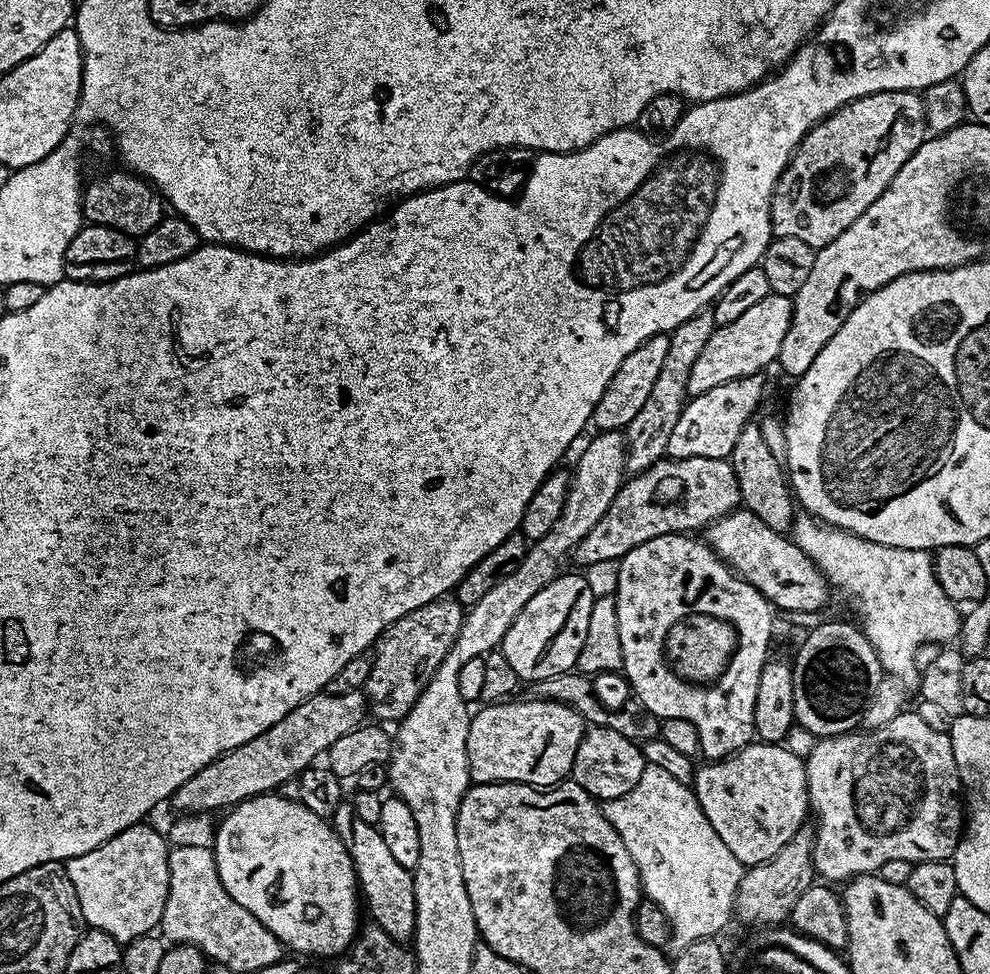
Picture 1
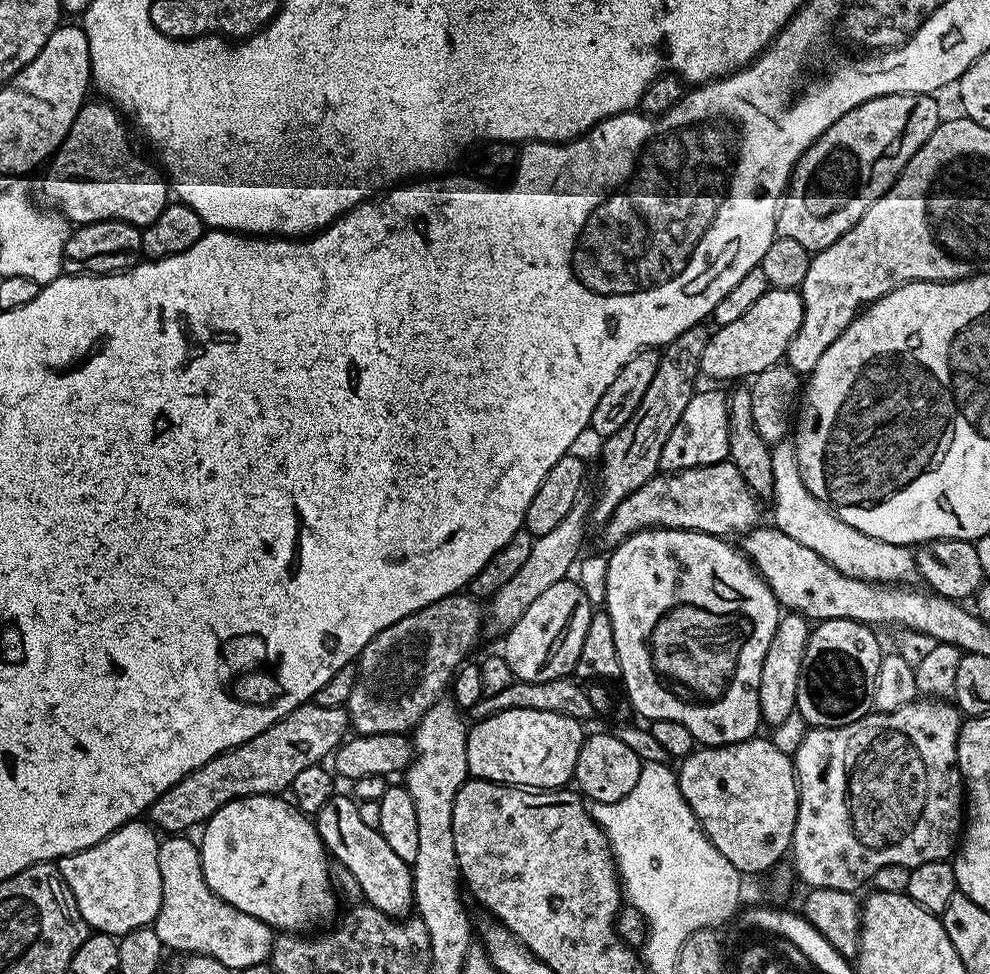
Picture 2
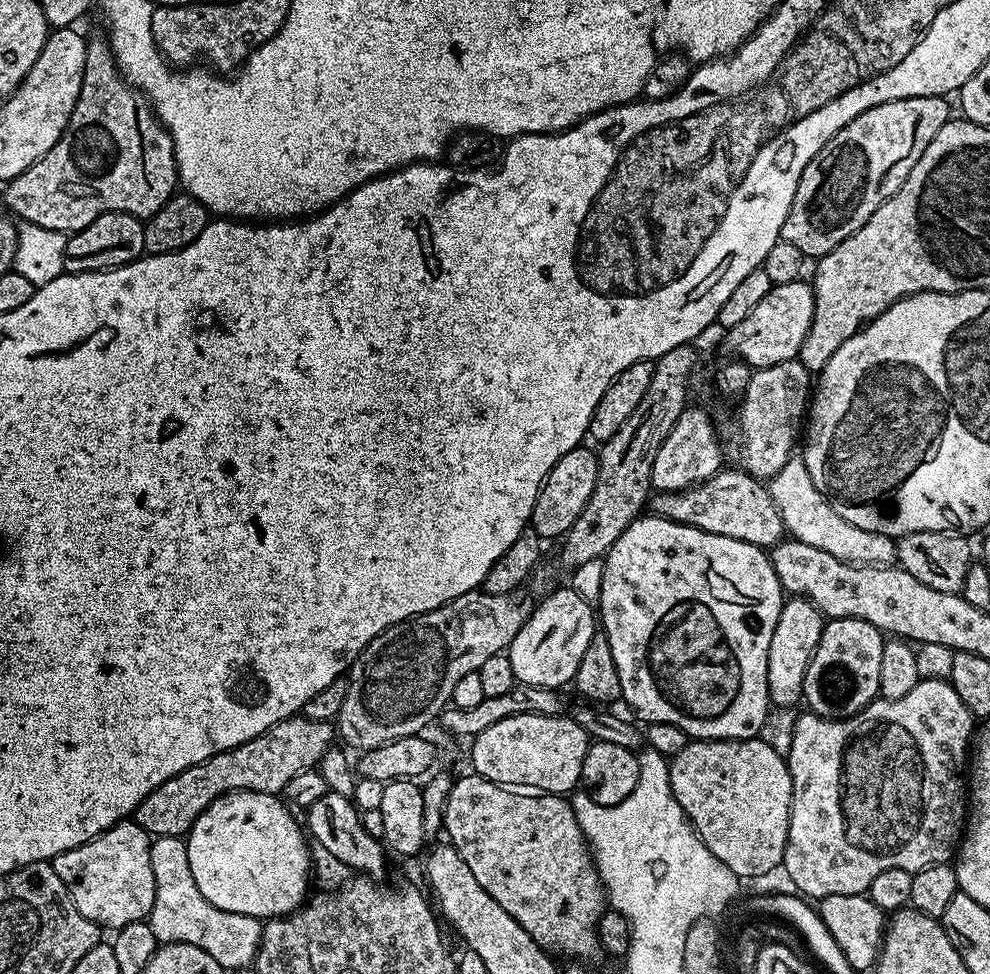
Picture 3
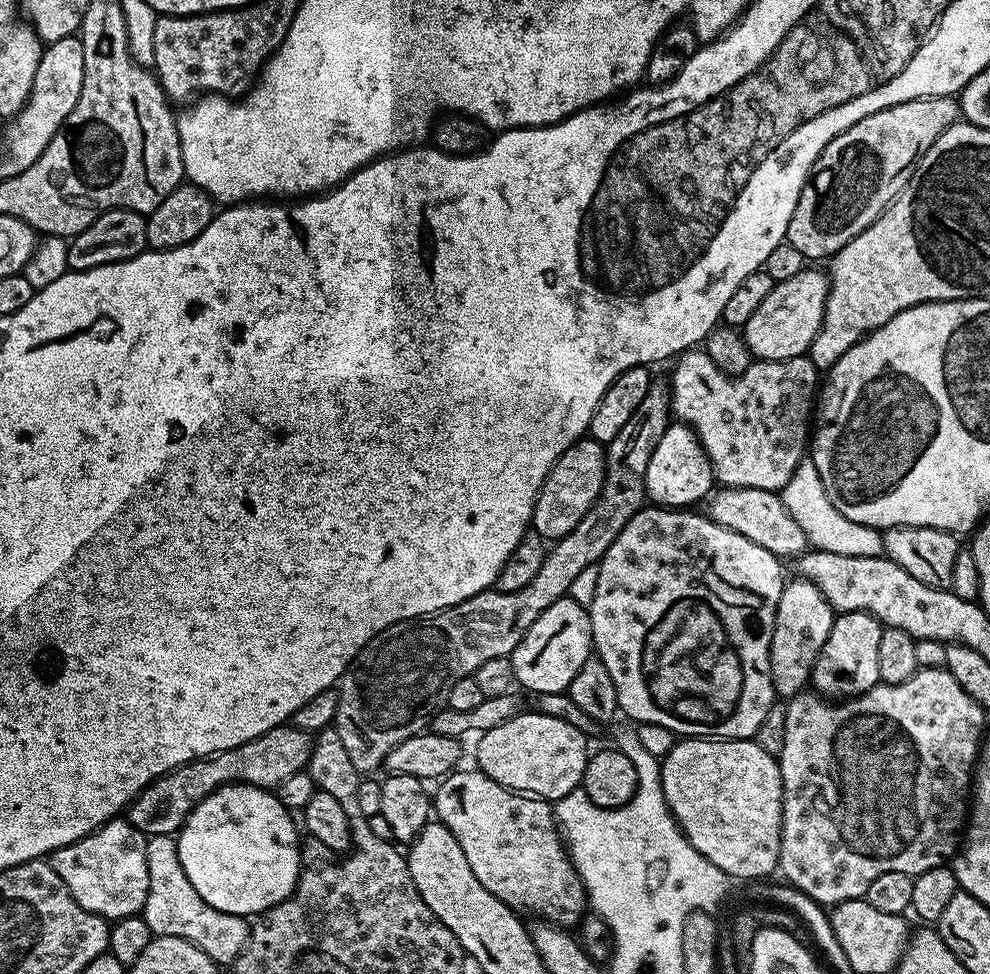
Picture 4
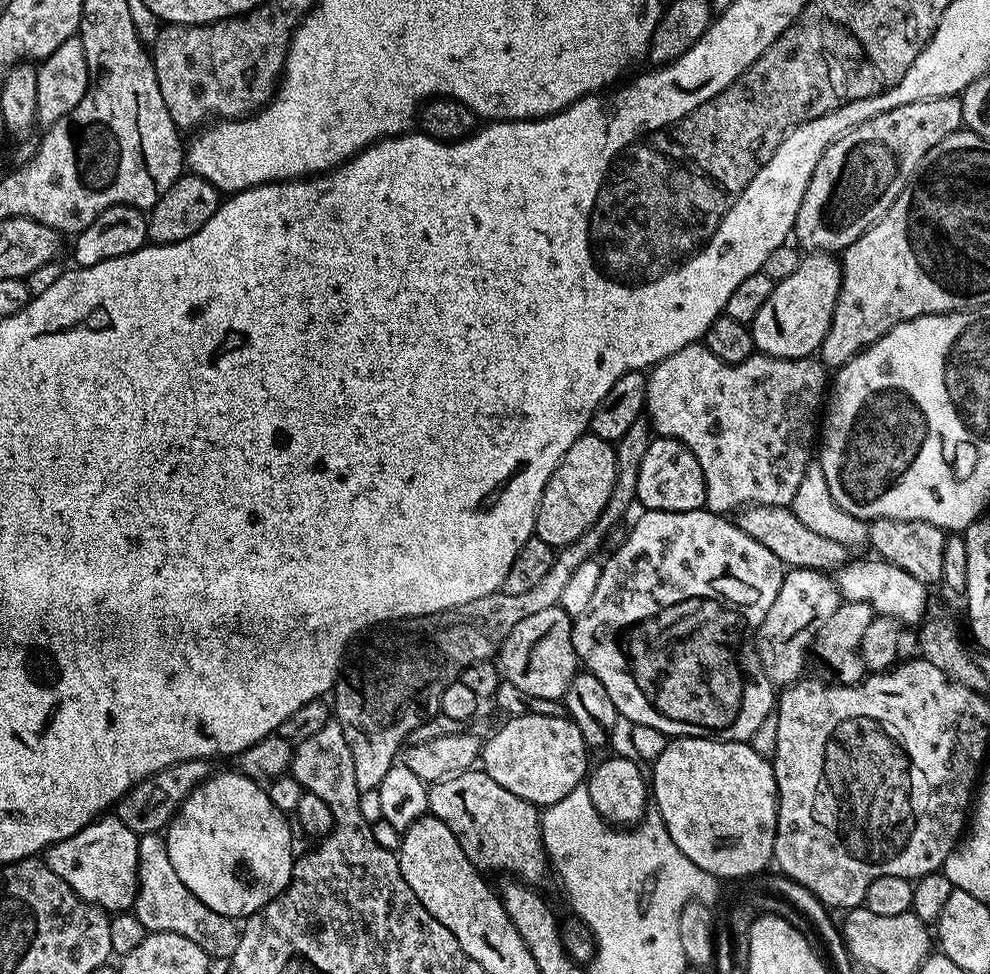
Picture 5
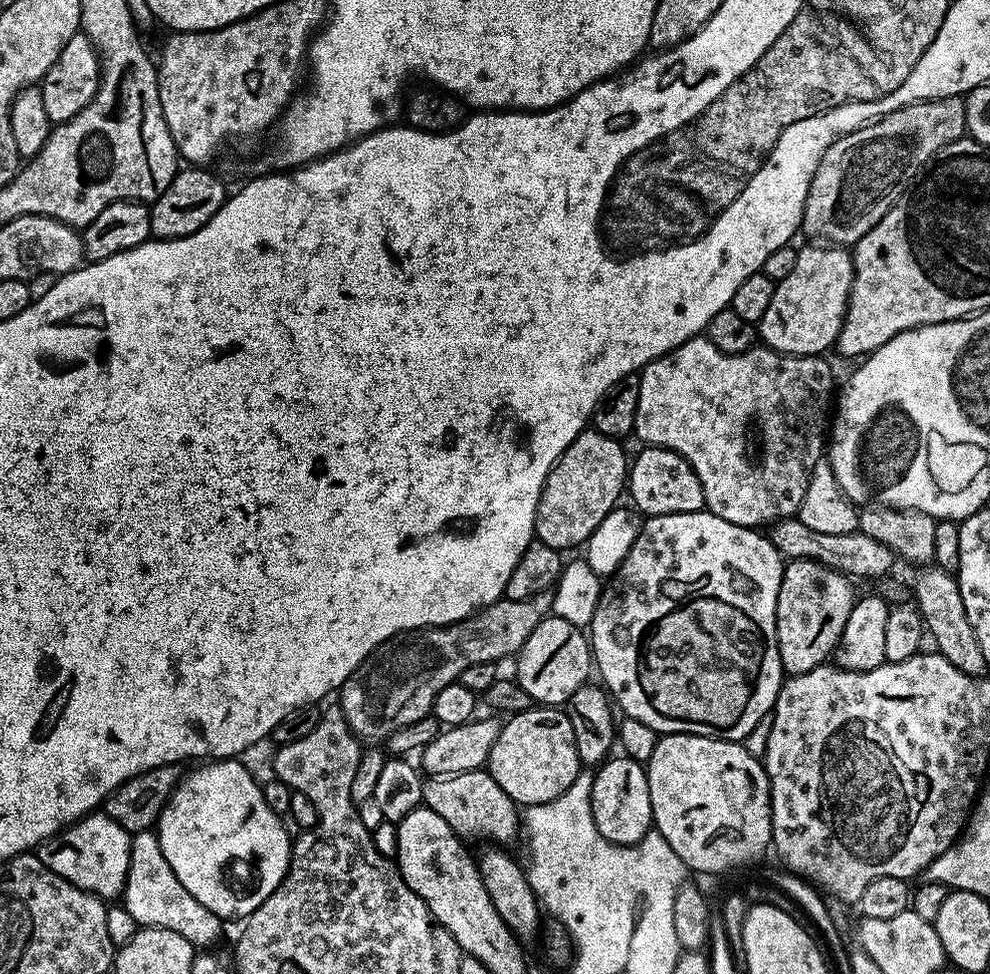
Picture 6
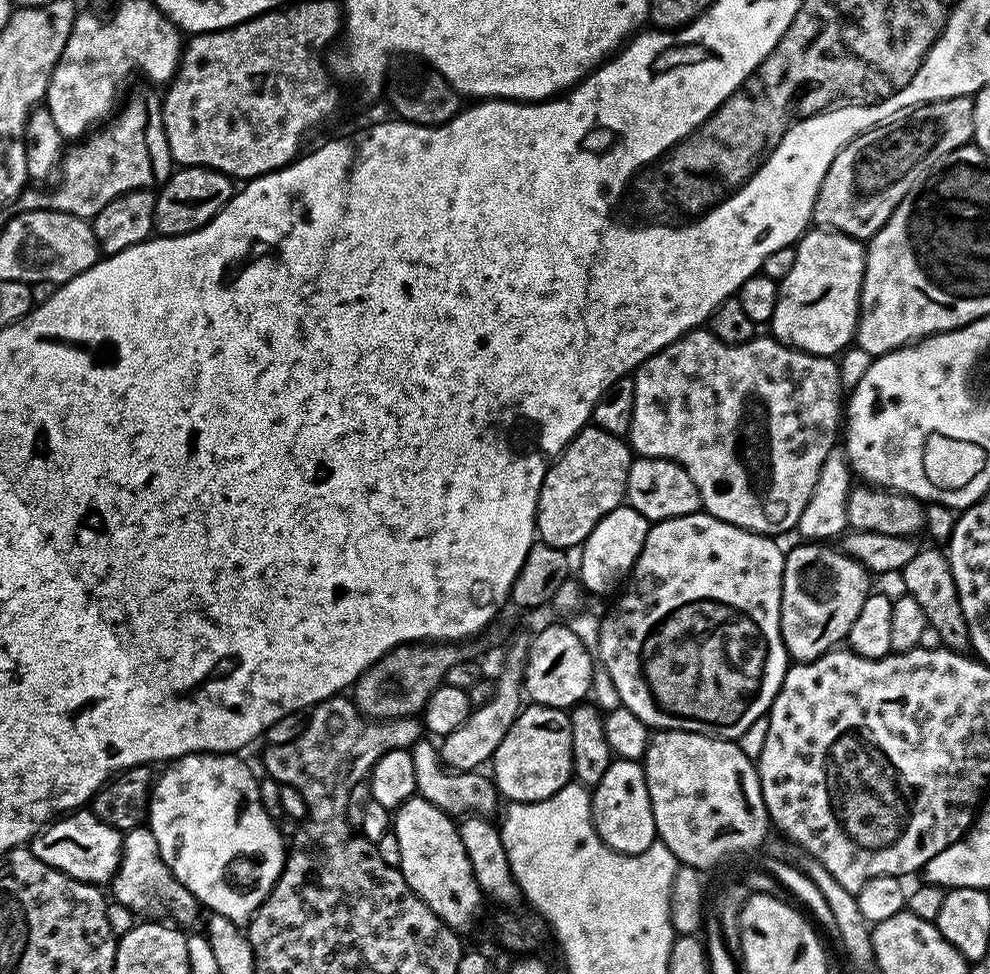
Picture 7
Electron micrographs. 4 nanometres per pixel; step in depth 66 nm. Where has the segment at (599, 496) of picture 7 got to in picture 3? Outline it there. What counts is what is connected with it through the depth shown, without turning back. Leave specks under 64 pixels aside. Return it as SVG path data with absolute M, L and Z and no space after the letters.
M581 446L562 454L562 458L554 462L532 507L530 526L539 534L541 541L559 541L568 533L570 526L578 522L578 514L586 510L586 502L590 502L590 494L594 494L594 482L598 482L599 461L599 455L593 449L591 452L587 446Z

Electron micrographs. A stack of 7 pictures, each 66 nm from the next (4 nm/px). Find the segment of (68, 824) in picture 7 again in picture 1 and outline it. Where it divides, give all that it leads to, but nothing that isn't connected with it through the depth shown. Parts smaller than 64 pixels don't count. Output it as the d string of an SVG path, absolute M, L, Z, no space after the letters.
M141 822L102 842L102 846L86 854L78 854L73 860L67 861L66 871L76 891L83 923L88 928L97 928L110 934L110 938L114 938L122 946L139 936L155 933L160 927L162 910L166 906L166 894L170 886L169 851L170 844L165 833L155 832L148 822Z

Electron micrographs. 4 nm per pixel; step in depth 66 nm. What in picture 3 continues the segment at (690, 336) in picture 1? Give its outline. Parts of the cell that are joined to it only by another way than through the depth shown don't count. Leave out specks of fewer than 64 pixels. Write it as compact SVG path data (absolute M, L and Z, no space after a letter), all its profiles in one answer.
M683 344L654 361L652 369L654 378L650 378L650 390L638 402L638 410L622 422L618 434L599 445L598 482L594 482L594 494L586 502L586 510L578 514L578 522L562 538L560 564L572 574L576 568L590 562L591 559L603 557L618 542L618 538L636 519L640 508L649 503L653 495L652 471L654 457L666 442L666 434L674 430L674 422L689 407L688 379L696 368L696 352L692 344Z

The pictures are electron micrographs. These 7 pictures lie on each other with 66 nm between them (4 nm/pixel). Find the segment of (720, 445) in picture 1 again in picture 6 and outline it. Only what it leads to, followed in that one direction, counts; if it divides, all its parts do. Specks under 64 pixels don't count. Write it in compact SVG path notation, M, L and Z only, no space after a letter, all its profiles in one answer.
M644 446L639 450L641 452L631 461L626 481L627 495L629 497L632 495L631 503L637 513L649 517L662 514L686 514L704 508L702 482L698 482L698 474L694 474L686 458L682 458L674 450L665 448Z

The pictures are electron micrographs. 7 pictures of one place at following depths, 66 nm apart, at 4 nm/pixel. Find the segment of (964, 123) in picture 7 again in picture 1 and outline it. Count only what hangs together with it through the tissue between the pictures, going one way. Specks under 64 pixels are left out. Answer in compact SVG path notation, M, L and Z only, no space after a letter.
M919 91L875 92L843 104L837 112L818 121L800 139L800 145L778 178L770 202L773 237L799 238L811 248L825 248L881 196L886 186L890 186L894 174L902 170L902 166L919 150L925 139L926 113L924 97Z

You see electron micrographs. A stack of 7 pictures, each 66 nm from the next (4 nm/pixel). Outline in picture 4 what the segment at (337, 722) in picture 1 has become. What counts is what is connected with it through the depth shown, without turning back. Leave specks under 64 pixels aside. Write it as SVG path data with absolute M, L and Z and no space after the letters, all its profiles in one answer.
M281 726L270 729L242 746L216 752L213 756L205 756L203 760L192 760L165 776L159 776L152 784L147 784L128 805L126 819L143 836L172 836L179 833L184 819L194 810L194 806L222 786L253 784L256 788L275 790L282 781L290 778L290 774L305 771L313 743L309 733L291 726Z

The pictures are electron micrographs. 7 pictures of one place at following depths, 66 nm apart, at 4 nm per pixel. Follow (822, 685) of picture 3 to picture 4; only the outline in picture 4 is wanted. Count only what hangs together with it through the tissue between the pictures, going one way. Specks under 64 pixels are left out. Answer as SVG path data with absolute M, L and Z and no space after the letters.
M841 612L832 621L830 638L812 667L811 687L832 702L851 700L881 683L878 674L878 642L882 625L869 612Z

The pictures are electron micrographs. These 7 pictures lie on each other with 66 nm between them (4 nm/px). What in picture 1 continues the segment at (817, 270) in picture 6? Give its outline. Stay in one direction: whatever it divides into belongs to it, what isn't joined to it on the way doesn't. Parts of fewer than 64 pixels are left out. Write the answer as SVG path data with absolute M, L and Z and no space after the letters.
M770 294L762 298L750 310L738 314L734 322L719 325L710 334L706 346L694 358L694 368L690 370L688 382L689 397L706 394L706 390L714 390L714 386L722 386L722 382L737 380L743 376L755 376L763 373L768 363L775 361L782 350L782 338L786 338L786 330L790 328L793 297Z

